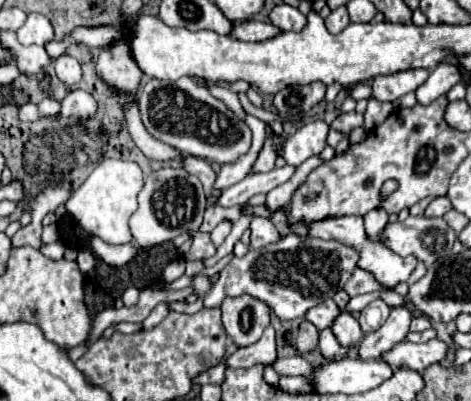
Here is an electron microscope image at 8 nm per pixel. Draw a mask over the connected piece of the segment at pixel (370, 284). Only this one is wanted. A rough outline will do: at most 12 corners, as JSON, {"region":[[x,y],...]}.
{"region":[[356,268],[344,290],[352,298],[380,292],[372,274]]}

